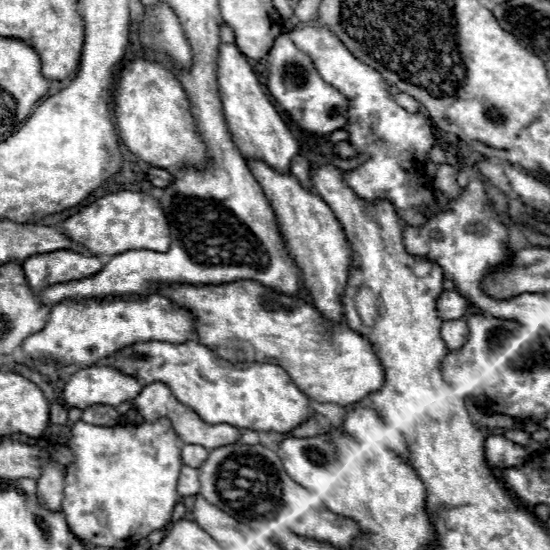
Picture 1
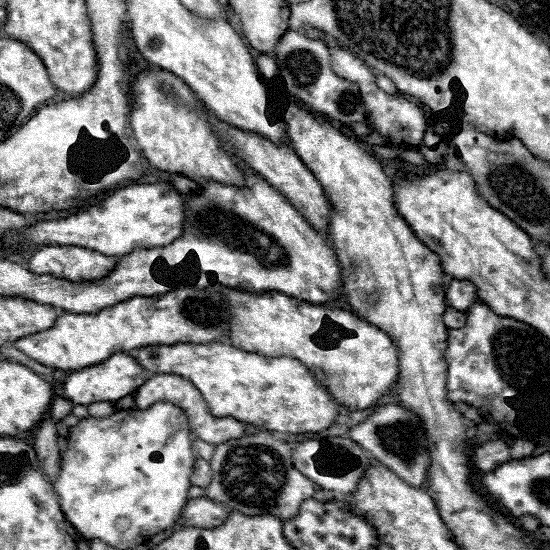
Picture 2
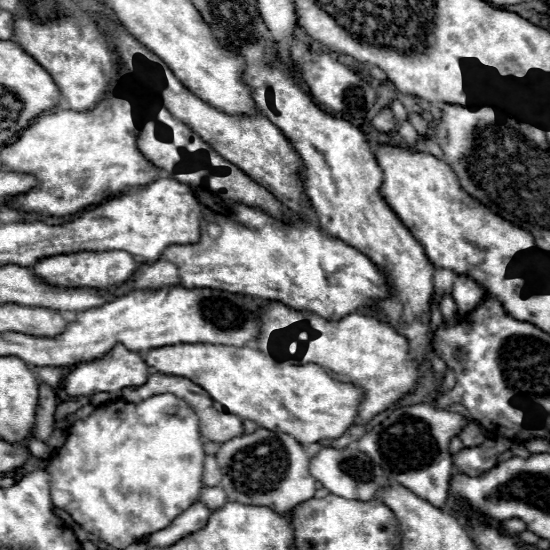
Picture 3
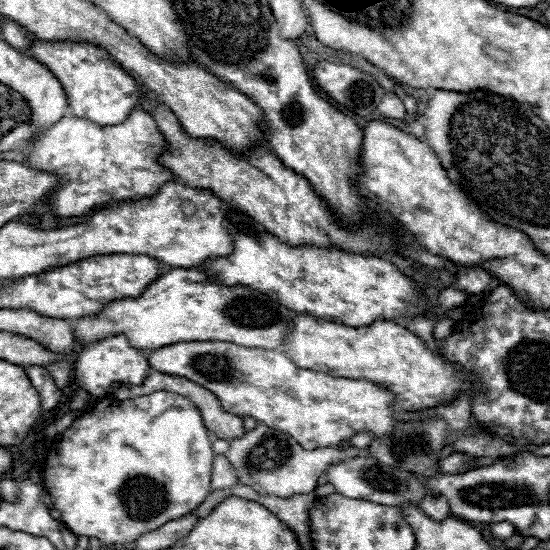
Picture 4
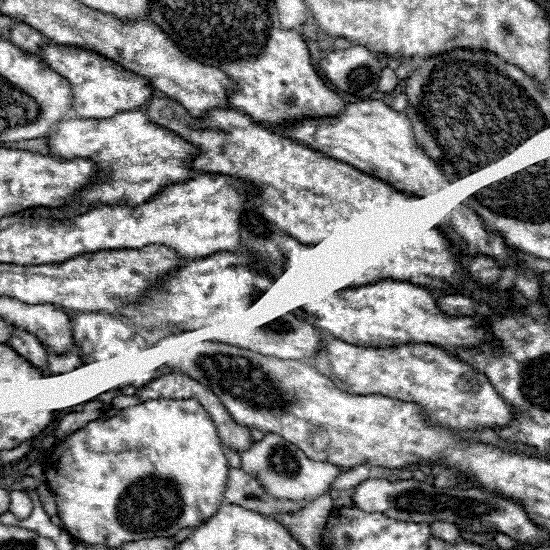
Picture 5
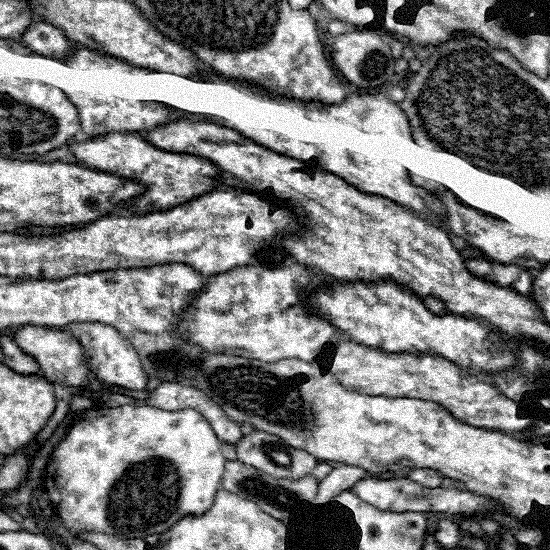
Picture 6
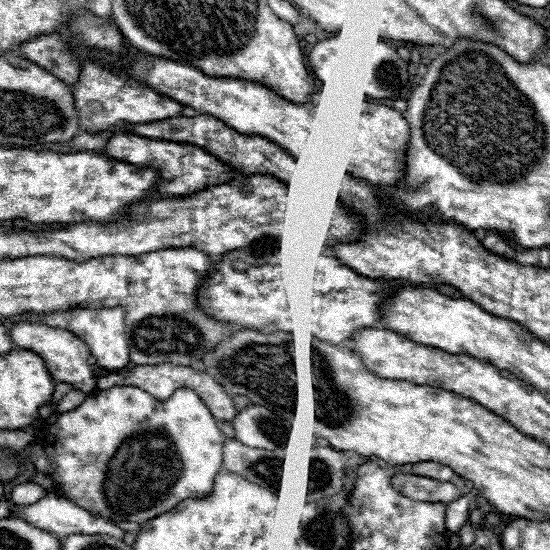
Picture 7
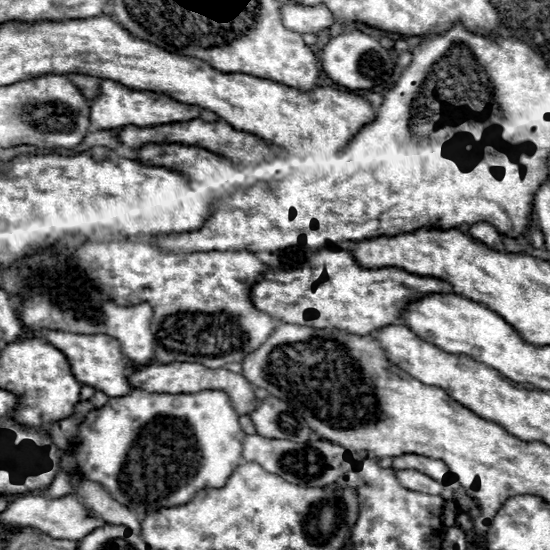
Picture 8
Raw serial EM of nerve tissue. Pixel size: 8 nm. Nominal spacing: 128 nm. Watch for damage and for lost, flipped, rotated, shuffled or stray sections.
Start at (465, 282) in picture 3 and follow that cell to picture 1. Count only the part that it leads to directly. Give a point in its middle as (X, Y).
(451, 306)

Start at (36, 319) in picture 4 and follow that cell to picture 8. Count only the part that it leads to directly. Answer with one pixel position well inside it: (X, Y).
(97, 361)

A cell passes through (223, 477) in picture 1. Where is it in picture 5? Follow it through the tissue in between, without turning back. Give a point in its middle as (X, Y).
(283, 470)

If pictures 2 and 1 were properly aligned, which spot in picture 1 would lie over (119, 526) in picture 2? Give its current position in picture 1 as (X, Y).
(115, 529)

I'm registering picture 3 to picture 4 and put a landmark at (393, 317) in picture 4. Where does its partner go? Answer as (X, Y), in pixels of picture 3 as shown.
(393, 317)

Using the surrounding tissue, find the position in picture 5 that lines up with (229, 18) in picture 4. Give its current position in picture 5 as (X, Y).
(226, 10)

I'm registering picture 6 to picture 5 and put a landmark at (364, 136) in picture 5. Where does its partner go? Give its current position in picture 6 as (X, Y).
(369, 161)

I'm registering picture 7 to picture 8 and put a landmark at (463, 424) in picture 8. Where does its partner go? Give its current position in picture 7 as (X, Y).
(475, 429)

